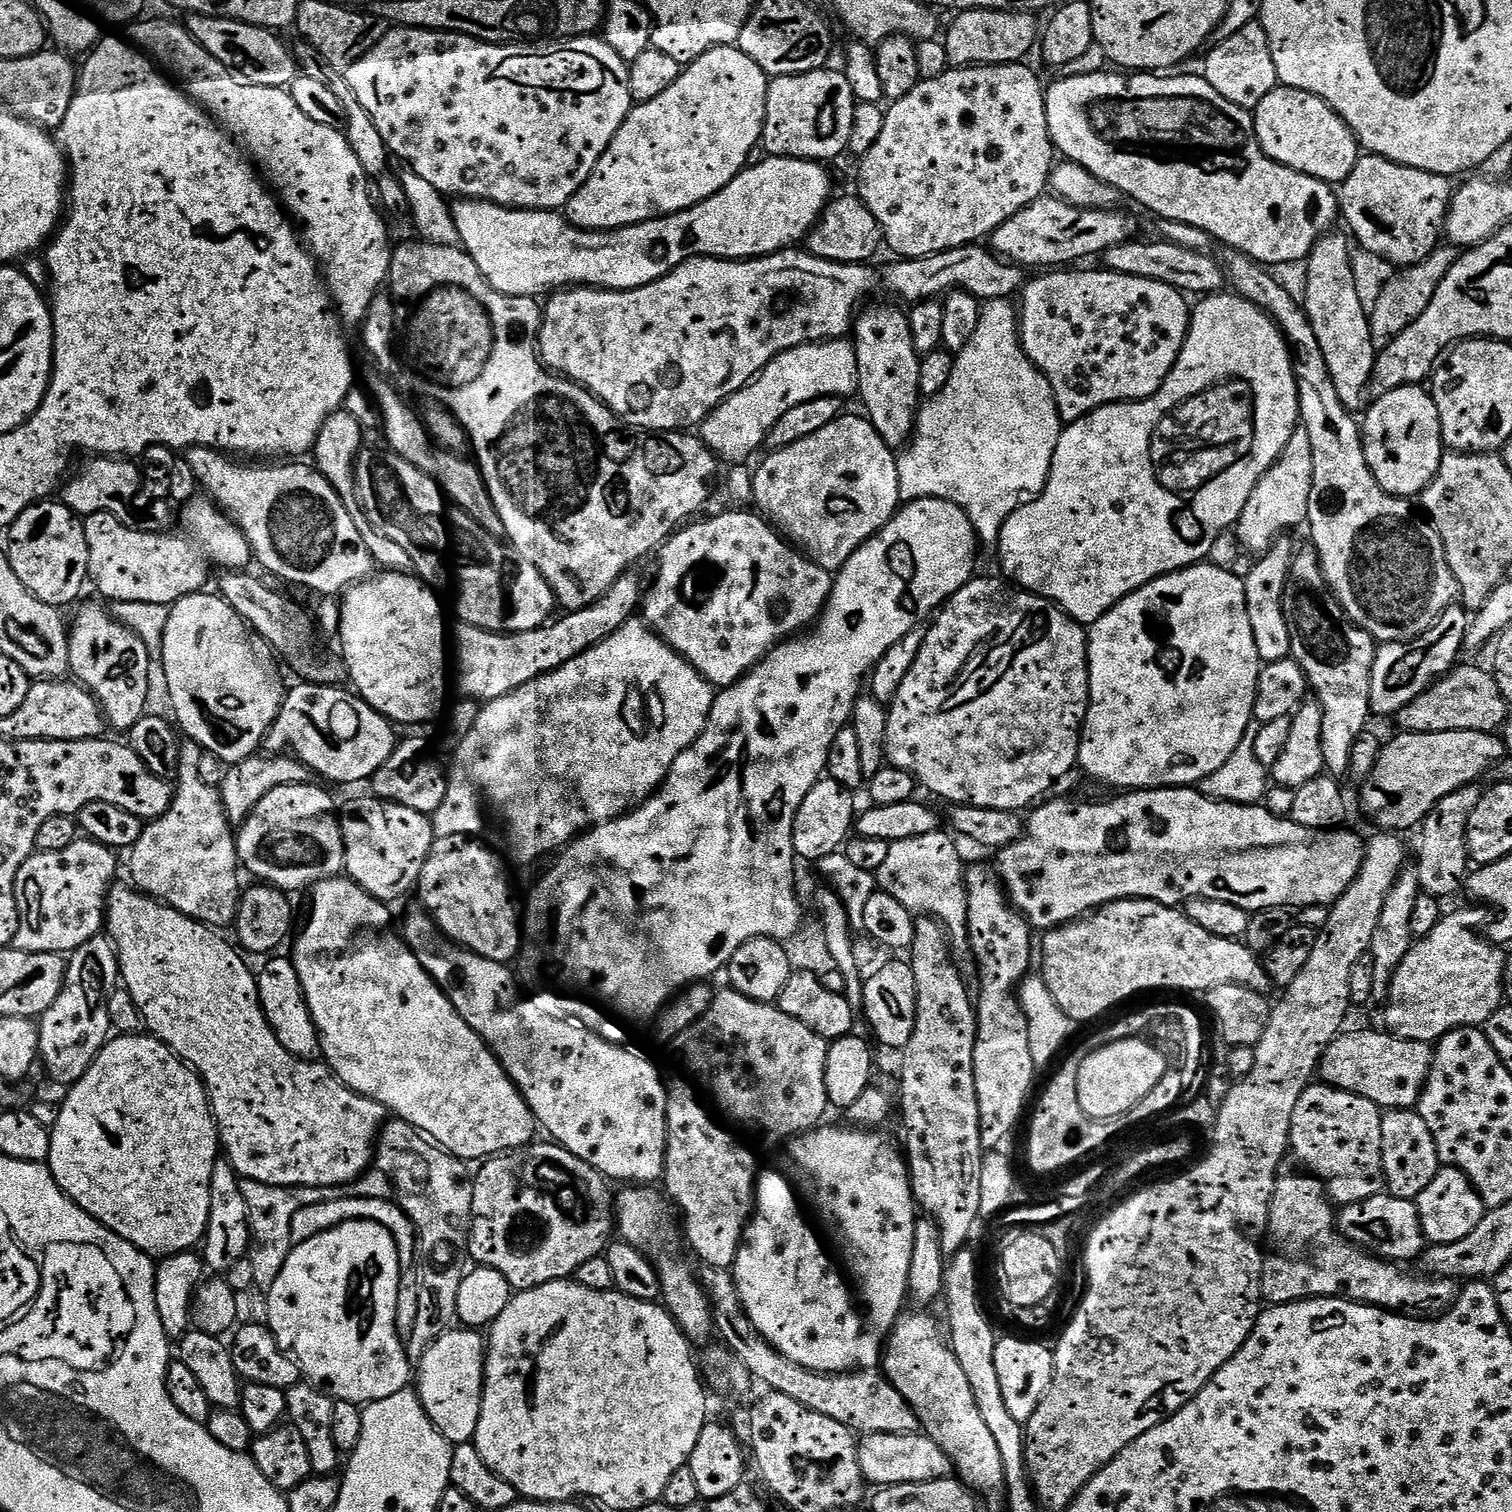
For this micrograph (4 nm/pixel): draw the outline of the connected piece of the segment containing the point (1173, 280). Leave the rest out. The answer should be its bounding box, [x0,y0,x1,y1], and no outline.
[1102,238,1226,298]

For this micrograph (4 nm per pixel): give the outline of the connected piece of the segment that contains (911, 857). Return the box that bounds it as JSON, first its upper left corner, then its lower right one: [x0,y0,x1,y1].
[875,830,970,941]

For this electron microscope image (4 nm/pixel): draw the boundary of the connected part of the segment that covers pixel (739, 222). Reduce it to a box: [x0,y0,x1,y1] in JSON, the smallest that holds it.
[451,156,832,298]

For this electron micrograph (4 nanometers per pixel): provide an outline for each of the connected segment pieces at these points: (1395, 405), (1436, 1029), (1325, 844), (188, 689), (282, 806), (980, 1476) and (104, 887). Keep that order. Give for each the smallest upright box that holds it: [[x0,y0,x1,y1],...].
[[1362,384,1446,497],[1383,915,1505,1044],[998,786,1366,930],[162,590,286,765],[236,783,344,894],[882,1312,1004,1503],[15,838,117,954]]

